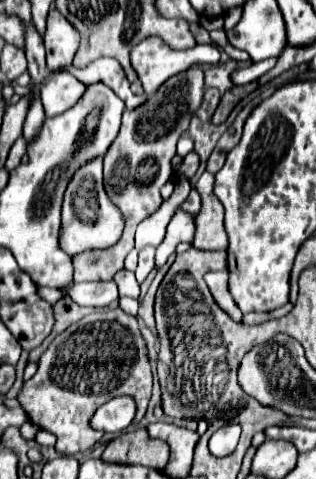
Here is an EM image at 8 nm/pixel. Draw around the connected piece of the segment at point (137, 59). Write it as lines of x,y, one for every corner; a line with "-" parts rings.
146,38
132,50
132,66
146,94
154,94
170,76
194,64
218,64
220,58
214,45
196,44
188,50
172,50
160,38

